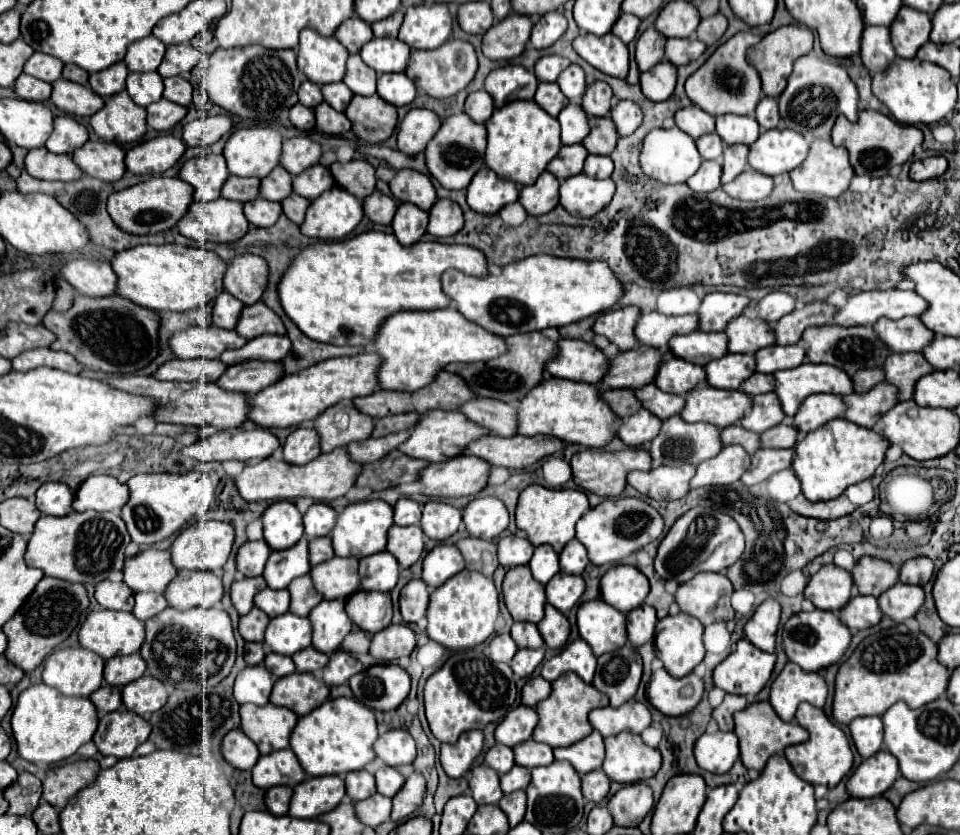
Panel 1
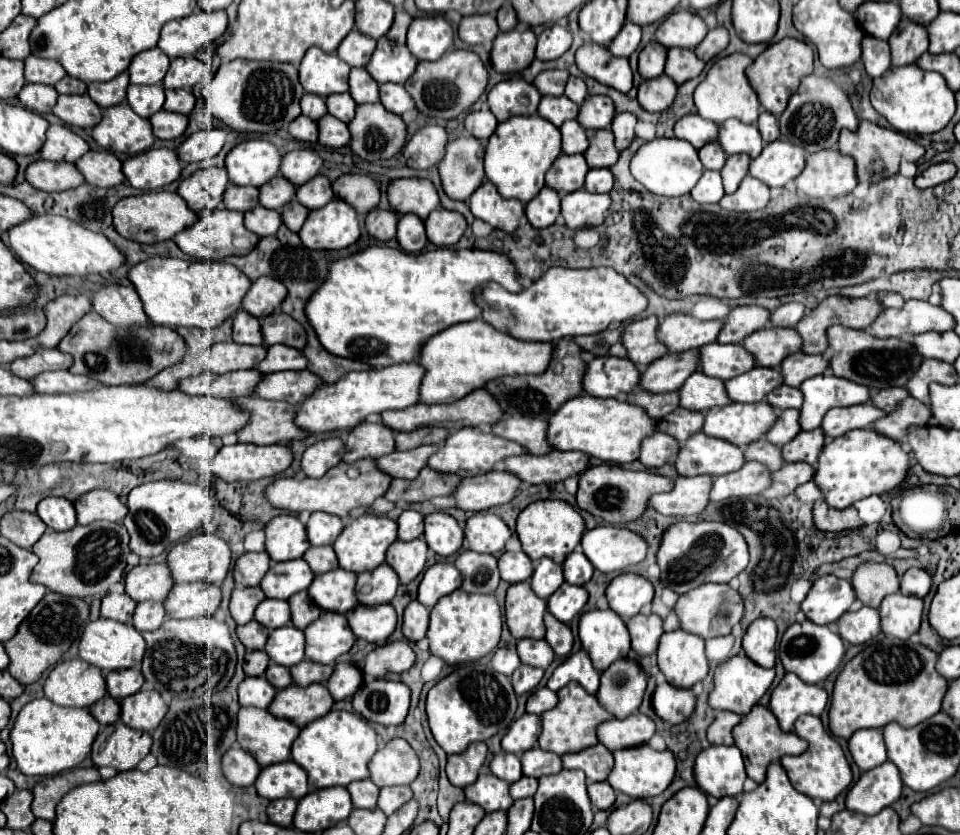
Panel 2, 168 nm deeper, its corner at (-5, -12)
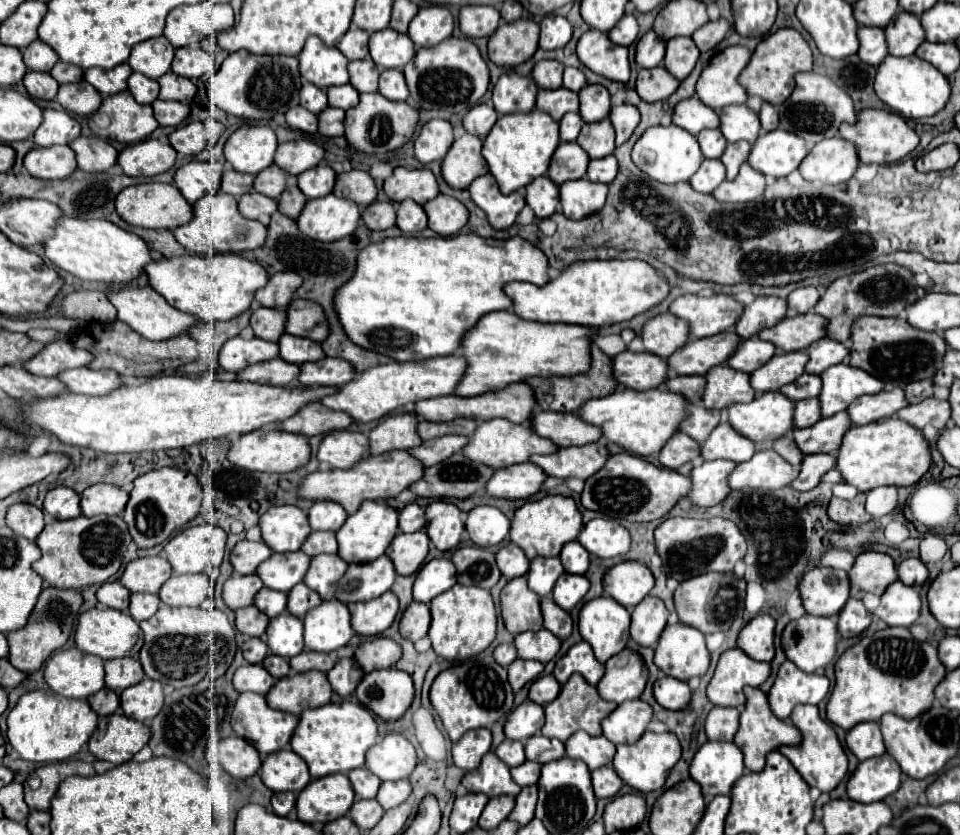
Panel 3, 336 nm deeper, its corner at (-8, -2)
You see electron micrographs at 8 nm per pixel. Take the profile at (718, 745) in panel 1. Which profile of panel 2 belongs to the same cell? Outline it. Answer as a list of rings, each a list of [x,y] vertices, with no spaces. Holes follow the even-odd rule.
[[[709,746],[695,758],[695,780],[713,798],[739,794],[745,778],[743,758],[737,746]]]

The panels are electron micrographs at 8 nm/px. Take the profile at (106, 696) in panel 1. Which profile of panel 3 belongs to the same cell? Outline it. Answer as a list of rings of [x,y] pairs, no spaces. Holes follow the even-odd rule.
[[[102,688],[98,694],[94,694],[94,696],[88,698],[88,704],[92,706],[92,710],[94,710],[96,714],[100,714],[100,716],[110,716],[110,714],[118,712],[118,708],[120,708],[120,698],[118,698],[118,694],[116,694],[114,690]]]

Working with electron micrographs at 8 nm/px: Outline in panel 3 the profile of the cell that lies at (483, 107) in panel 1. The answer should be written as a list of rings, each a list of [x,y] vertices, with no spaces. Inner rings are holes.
[[[478,104],[464,116],[462,124],[464,124],[466,132],[484,140],[488,136],[488,132],[492,130],[496,118],[498,118],[498,114],[490,104]]]

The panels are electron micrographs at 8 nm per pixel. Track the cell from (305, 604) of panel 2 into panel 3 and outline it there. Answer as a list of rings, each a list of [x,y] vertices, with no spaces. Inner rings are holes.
[[[298,584],[294,586],[294,590],[288,592],[288,612],[294,614],[296,618],[304,618],[304,614],[310,608],[318,606],[320,602],[322,602],[320,596],[314,590],[310,590],[306,584]]]

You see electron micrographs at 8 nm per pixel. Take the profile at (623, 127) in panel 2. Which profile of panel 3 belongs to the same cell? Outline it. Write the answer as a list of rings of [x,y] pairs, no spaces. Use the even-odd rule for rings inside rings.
[[[620,104],[612,106],[610,110],[610,122],[616,130],[616,146],[622,146],[634,132],[634,128],[640,122],[640,112],[632,104]]]

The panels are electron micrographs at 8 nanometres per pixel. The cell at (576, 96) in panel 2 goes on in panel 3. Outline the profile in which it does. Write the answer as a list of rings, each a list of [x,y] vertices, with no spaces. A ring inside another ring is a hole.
[[[566,68],[564,70],[564,86],[574,92],[580,92],[580,88],[586,86],[584,72],[580,68]]]

